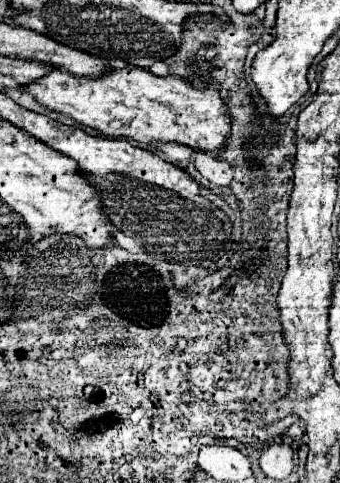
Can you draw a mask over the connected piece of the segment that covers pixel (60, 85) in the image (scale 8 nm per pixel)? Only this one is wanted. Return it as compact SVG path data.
M52 70L48 76L40 80L40 84L30 84L24 88L30 96L34 96L40 104L50 110L62 112L106 136L112 138L132 138L142 144L160 144L160 142L178 142L192 150L206 150L206 152L220 152L226 146L230 136L230 110L222 102L220 92L214 88L194 88L188 80L178 76L154 76L148 70L112 70L102 78L84 78L74 76L66 70Z

